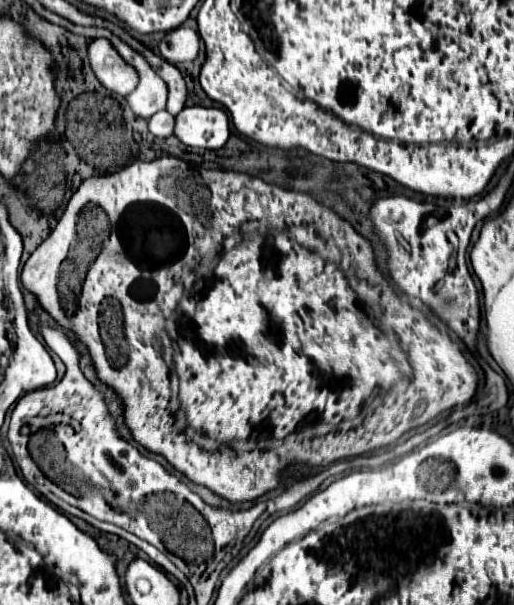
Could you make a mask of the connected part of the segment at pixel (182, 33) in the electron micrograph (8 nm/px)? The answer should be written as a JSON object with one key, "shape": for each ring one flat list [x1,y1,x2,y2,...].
{"shape":[[184,25,168,31,164,35,164,39,160,41,160,55,168,63,174,63,174,65,196,59,198,49,200,49,198,33,190,27,184,27]]}

